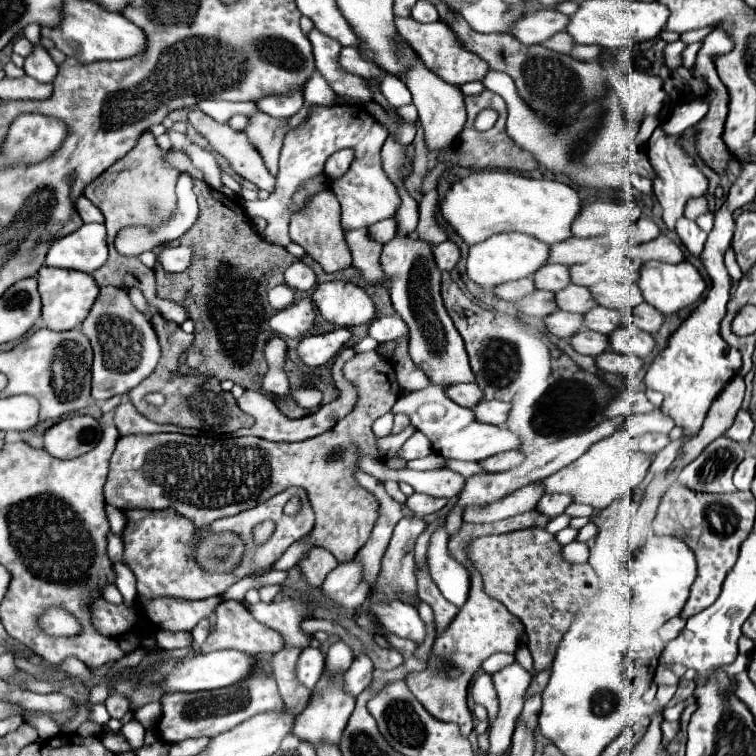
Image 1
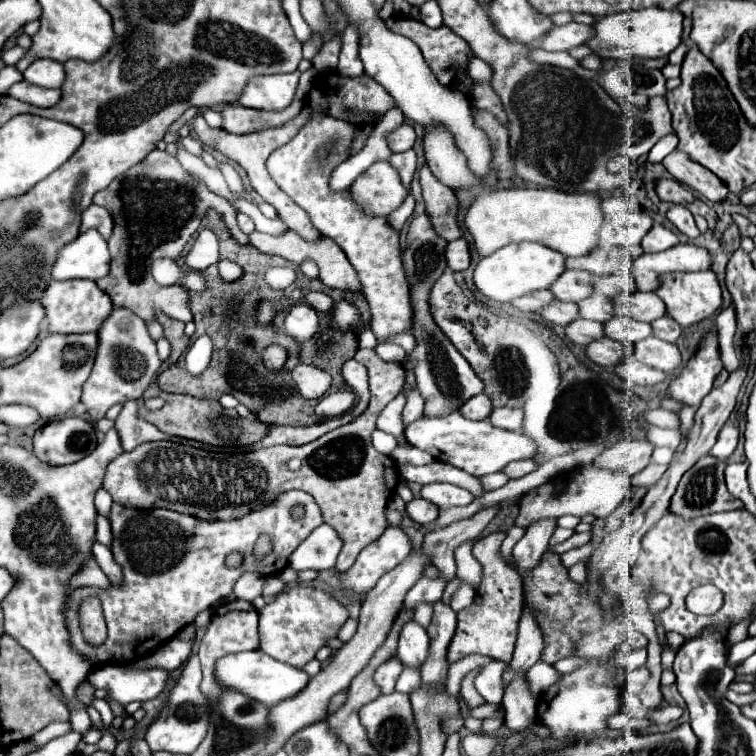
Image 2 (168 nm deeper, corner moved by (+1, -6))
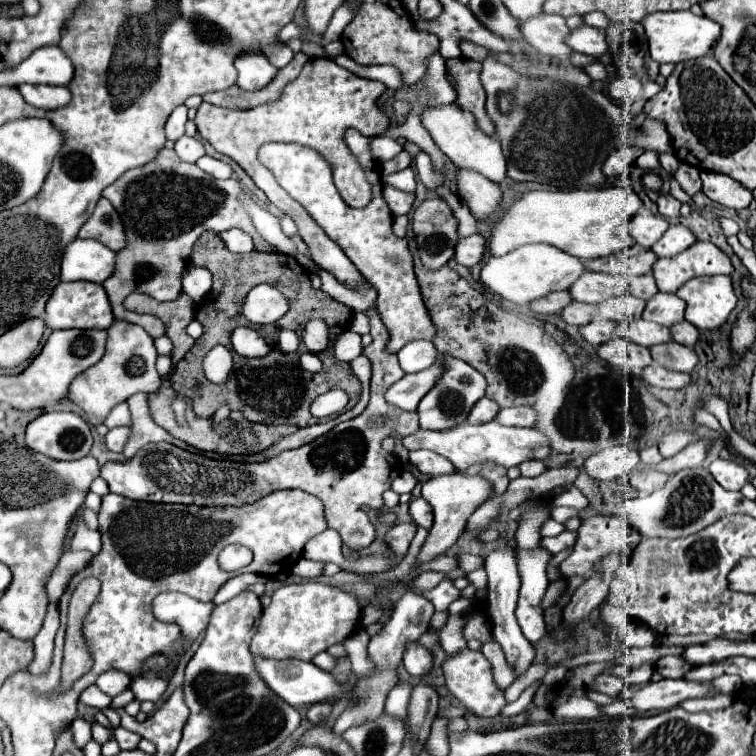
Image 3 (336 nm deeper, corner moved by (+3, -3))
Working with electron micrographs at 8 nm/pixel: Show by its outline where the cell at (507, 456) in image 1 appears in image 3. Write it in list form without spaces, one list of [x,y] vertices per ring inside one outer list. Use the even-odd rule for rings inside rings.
[[[524,461],[518,465],[518,469],[524,477],[536,477],[546,469],[546,465],[542,461]]]

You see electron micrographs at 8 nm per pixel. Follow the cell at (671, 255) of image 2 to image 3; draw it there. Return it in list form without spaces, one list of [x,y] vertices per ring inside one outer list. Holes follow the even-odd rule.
[[[696,241],[686,251],[674,257],[662,257],[652,265],[656,287],[666,293],[674,293],[692,277],[718,273],[732,273],[732,263],[716,245],[706,241]]]

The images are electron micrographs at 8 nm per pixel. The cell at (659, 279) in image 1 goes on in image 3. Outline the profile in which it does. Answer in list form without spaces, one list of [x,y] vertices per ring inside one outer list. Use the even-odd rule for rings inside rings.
[[[728,275],[694,277],[686,281],[676,295],[686,301],[684,319],[698,329],[720,327],[738,305],[738,297]]]

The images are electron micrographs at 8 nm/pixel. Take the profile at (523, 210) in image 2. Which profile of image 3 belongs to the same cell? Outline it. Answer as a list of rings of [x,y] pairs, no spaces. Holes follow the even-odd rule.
[[[630,187],[526,191],[504,211],[500,219],[492,223],[488,249],[492,255],[504,255],[526,243],[548,243],[582,261],[604,257],[634,245],[634,239],[628,231],[626,243],[622,243],[614,231],[618,227],[626,227],[640,205],[640,197]]]

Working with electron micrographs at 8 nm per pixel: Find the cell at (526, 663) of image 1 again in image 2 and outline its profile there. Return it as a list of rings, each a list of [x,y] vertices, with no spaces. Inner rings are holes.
[[[540,660],[540,662],[536,662],[536,664],[526,672],[526,676],[528,676],[528,680],[530,680],[530,686],[534,688],[532,692],[534,692],[534,694],[540,694],[540,692],[544,692],[546,688],[550,688],[562,674],[556,672],[554,666],[548,666],[548,664],[544,664],[544,662]]]

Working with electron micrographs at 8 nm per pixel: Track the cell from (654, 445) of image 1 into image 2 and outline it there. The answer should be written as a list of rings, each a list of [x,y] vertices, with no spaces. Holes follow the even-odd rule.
[[[624,438],[618,444],[600,452],[594,458],[594,464],[598,464],[598,468],[626,472],[626,476],[632,478],[634,474],[638,474],[650,464],[652,450],[654,450],[654,444],[650,444],[648,440]]]

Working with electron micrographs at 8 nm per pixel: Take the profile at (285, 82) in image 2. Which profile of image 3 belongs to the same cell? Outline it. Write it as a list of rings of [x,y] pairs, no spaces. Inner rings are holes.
[[[246,53],[236,59],[238,69],[238,81],[236,85],[244,91],[258,91],[268,85],[278,73],[278,67],[274,67],[264,55],[258,53]]]

